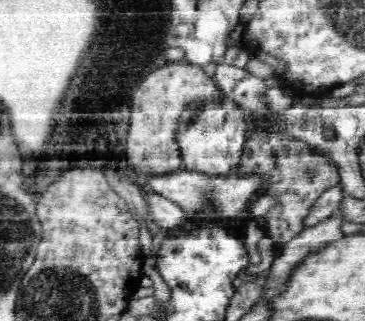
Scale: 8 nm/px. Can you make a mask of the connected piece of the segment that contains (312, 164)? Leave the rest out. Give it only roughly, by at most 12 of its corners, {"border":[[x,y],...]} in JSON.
{"border":[[278,132],[246,139],[235,175],[270,178],[264,217],[278,248],[341,181],[332,159]]}

